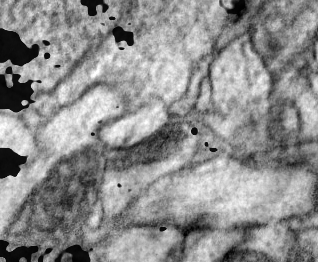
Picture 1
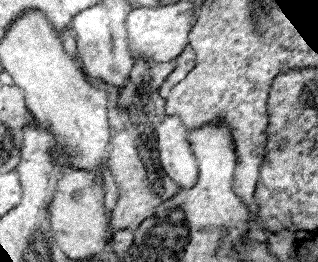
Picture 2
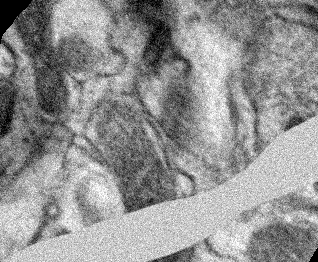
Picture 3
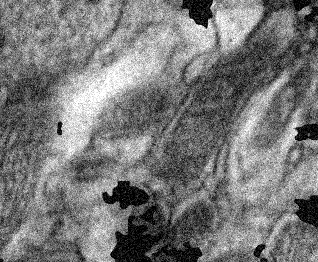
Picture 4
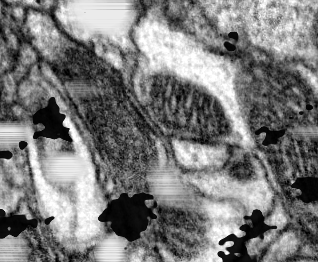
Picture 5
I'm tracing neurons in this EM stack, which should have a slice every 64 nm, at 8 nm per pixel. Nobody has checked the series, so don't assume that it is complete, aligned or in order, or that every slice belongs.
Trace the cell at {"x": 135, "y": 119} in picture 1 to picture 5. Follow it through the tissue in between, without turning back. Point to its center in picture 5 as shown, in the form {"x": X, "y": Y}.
{"x": 193, "y": 156}

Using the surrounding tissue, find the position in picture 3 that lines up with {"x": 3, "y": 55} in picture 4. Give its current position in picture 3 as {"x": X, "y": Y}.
{"x": 307, "y": 40}

